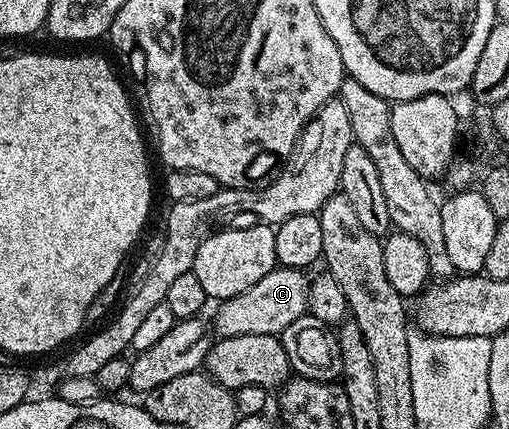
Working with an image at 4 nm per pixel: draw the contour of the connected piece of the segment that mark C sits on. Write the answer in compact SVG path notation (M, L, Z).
M278 265L259 284L251 284L247 292L239 292L239 296L231 296L220 303L221 306L211 318L211 326L220 337L243 336L251 334L281 335L284 330L305 314L309 308L309 278L305 270L297 270L293 266Z

